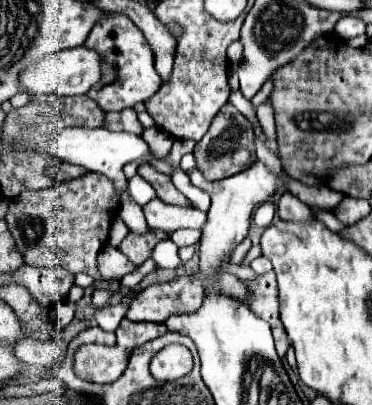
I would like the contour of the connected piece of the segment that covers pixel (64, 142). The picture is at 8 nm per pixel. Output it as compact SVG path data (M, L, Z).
M66 127L60 133L52 133L42 145L38 145L38 149L44 151L44 153L50 153L54 157L58 157L60 161L76 163L76 165L86 167L88 171L102 173L104 177L108 177L110 181L114 181L114 187L120 195L118 215L122 215L122 221L128 225L130 231L138 231L138 233L148 231L148 229L144 229L148 225L146 225L146 219L144 219L144 213L142 213L140 205L133 202L130 198L127 189L128 179L124 177L123 173L124 165L130 163L132 159L140 159L144 155L152 157L152 153L150 153L150 149L148 149L148 145L144 143L142 137L136 137L132 133L114 133L114 131L108 131L108 129Z

